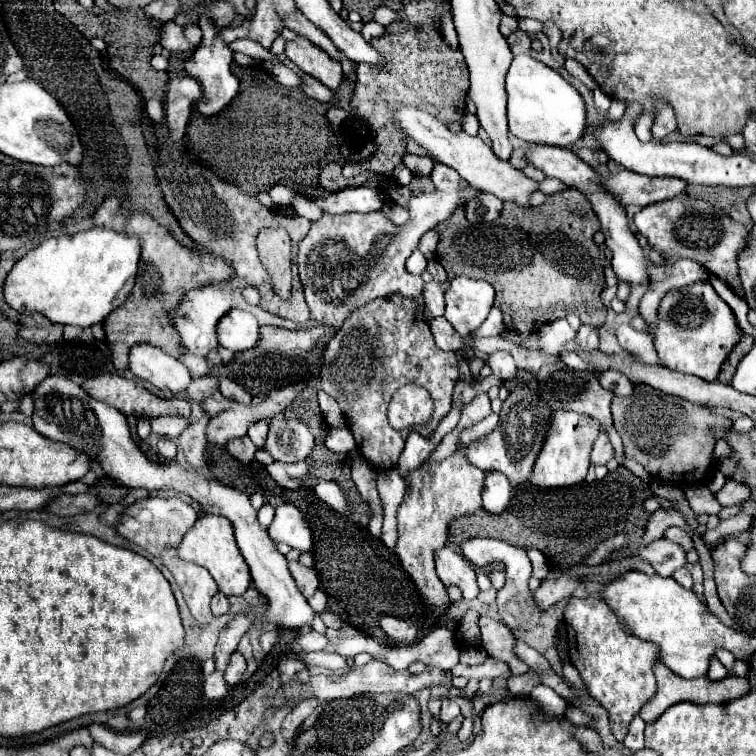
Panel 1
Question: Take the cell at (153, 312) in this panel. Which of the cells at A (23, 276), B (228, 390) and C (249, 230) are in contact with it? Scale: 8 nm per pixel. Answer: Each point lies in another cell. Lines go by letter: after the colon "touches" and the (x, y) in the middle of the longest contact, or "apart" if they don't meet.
A: touches (135, 275)
B: apart
C: touches (220, 259)

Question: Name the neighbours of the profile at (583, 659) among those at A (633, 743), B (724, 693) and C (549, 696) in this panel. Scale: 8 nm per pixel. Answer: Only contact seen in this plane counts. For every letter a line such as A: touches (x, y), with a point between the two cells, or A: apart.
A: touches (628, 727)
B: touches (655, 686)
C: apart

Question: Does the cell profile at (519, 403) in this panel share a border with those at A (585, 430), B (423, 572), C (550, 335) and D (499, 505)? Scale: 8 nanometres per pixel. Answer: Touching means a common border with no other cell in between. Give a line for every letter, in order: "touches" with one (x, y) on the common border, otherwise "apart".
A: touches (541, 446)
B: touches (471, 463)
C: apart
D: touches (503, 474)

